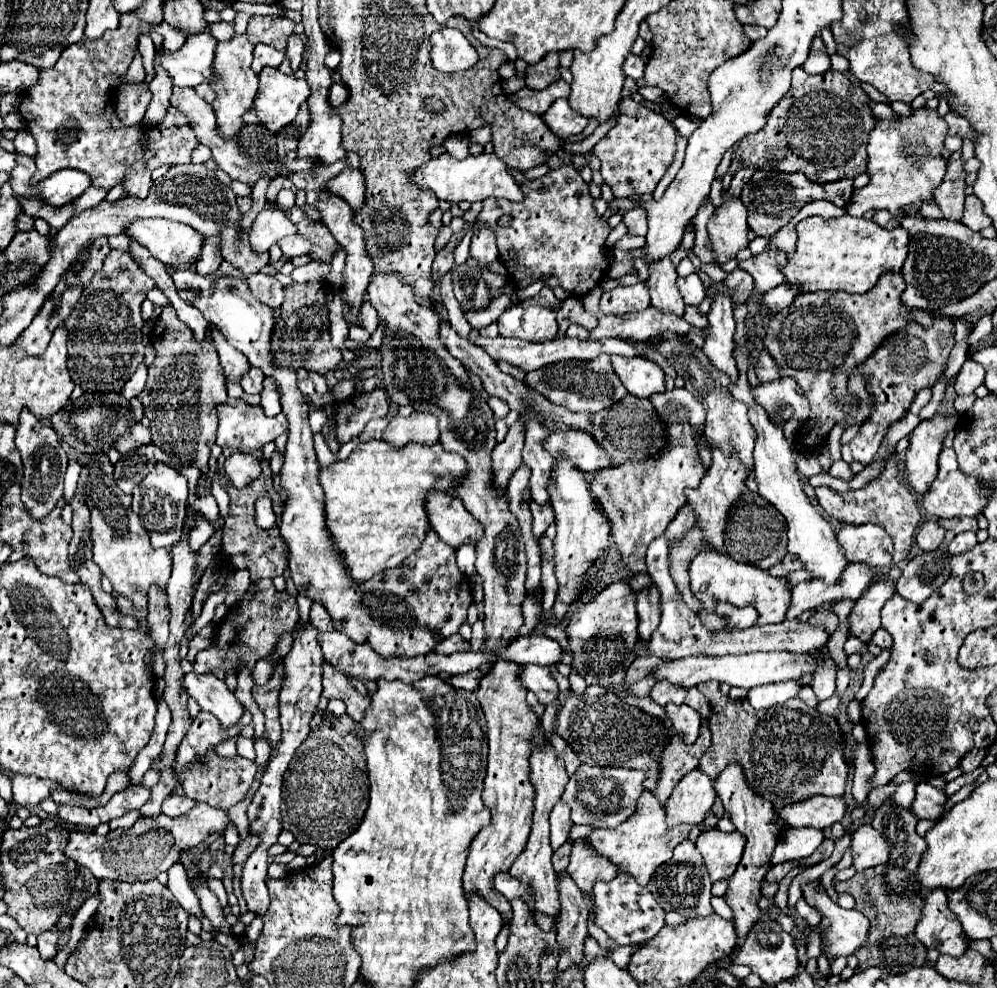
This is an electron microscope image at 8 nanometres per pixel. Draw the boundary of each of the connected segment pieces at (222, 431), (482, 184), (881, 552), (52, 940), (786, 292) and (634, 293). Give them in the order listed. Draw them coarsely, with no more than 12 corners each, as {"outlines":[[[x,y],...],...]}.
{"outlines":[[[241,398],[219,404],[217,444],[261,450],[285,432],[283,414],[267,418]],[[495,152],[441,154],[413,182],[447,202],[523,200]],[[839,524],[847,562],[893,564],[893,542],[875,524]],[[57,928],[49,930],[49,934],[41,934],[37,938],[37,948],[43,958],[53,958]],[[781,284],[765,292],[761,304],[771,312],[789,306],[799,290]],[[645,282],[603,292],[604,314],[627,314],[649,306]]]}

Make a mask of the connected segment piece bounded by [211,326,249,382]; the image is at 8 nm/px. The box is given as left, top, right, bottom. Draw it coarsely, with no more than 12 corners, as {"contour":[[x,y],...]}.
{"contour":[[215,326],[211,338],[225,378],[239,382],[249,368]]}

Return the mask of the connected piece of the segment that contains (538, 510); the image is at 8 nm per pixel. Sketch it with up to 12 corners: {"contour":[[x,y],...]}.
{"contour":[[529,502],[533,514],[533,532],[541,538],[553,524],[549,504]]}

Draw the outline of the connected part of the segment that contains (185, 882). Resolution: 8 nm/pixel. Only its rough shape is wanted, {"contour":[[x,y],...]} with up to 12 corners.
{"contour":[[175,862],[167,888],[189,914],[201,918],[199,898],[193,892],[185,866]]}

